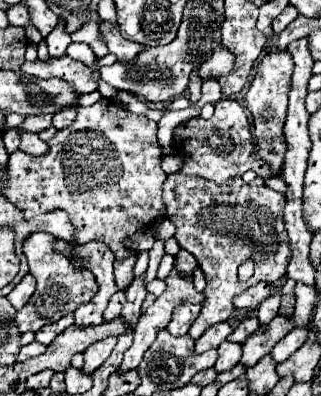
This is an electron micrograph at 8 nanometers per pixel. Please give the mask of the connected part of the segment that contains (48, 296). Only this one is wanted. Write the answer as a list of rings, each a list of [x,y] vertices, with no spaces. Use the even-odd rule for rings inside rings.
[[[48,233],[30,235],[24,241],[24,255],[28,259],[30,273],[38,279],[38,287],[36,287],[36,293],[32,295],[30,303],[16,313],[16,325],[18,325],[18,329],[22,329],[22,333],[40,331],[44,325],[64,317],[66,313],[74,313],[84,303],[90,303],[92,297],[96,295],[98,283],[96,283],[94,275],[88,269],[80,269],[80,271],[74,269],[72,261],[54,249],[52,235],[48,235]]]

